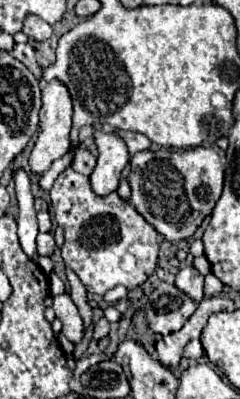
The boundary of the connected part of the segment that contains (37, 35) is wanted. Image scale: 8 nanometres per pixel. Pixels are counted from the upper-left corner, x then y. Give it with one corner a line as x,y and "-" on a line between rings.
26,16
26,20
24,20
24,30
22,30
28,38
32,38
32,40
36,40
36,42
44,42
44,40
48,40
50,36
52,36
52,26
48,24
48,22
44,22
44,20
40,20
38,16

